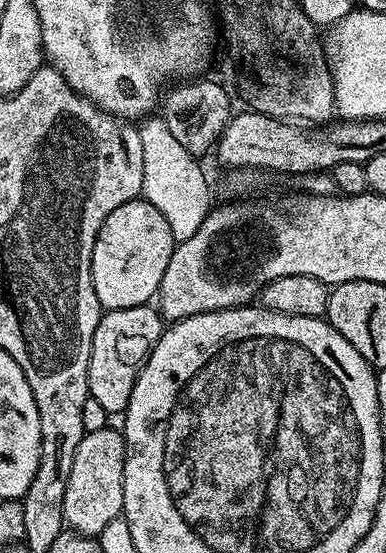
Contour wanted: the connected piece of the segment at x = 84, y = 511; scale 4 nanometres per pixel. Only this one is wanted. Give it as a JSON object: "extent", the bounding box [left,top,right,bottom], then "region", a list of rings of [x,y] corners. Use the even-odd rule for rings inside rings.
{"extent":[64,424,126,536],"region":[[[107,424],[100,432],[86,432],[80,444],[76,444],[76,456],[72,460],[72,472],[68,472],[68,488],[64,488],[64,523],[75,534],[98,536],[112,520],[122,517],[124,504],[124,460],[126,459],[126,436],[121,429],[113,430]]]}

